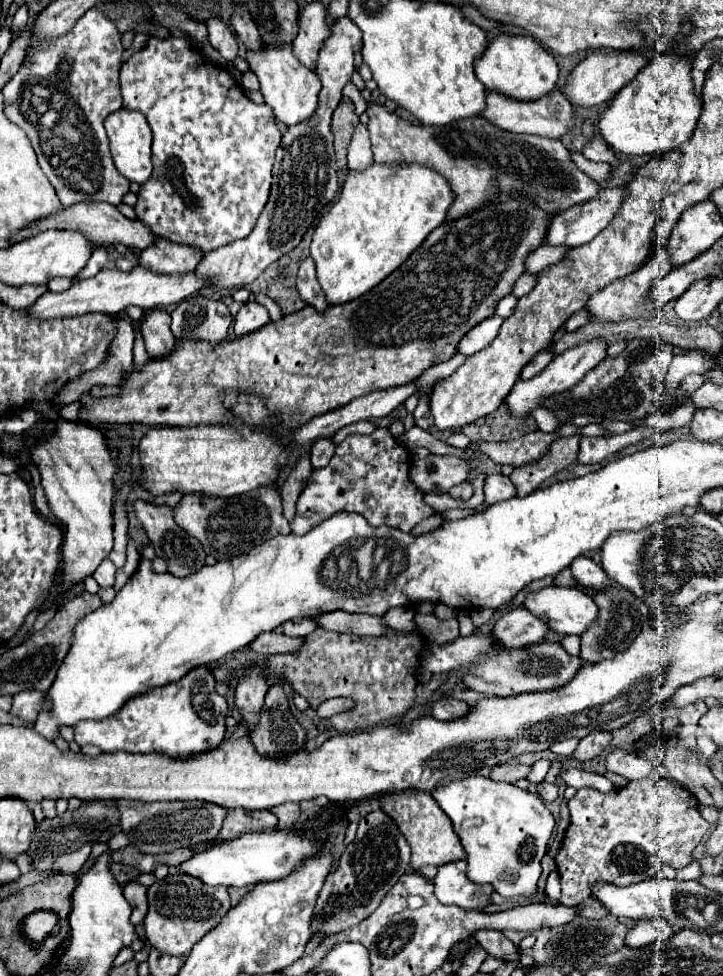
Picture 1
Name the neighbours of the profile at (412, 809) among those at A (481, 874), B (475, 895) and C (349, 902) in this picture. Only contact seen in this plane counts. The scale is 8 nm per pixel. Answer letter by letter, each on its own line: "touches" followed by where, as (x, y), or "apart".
A: touches (451, 824)
B: touches (450, 862)
C: touches (401, 834)

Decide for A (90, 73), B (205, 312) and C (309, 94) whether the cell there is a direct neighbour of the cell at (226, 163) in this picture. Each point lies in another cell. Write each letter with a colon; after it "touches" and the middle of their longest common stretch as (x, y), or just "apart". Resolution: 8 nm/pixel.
A: touches (119, 86)
B: apart
C: touches (271, 110)

